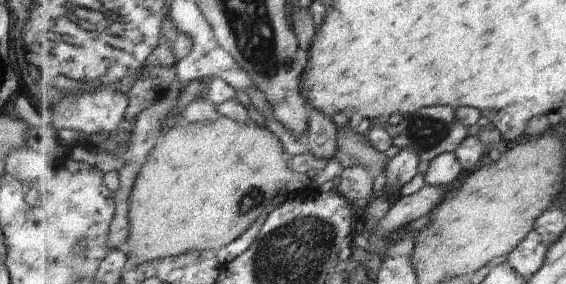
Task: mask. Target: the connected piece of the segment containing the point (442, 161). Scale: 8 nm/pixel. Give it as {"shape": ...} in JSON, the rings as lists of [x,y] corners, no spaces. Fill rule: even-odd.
{"shape":[[[456,152],[442,154],[430,162],[424,175],[425,183],[431,186],[456,186],[464,172]]]}

